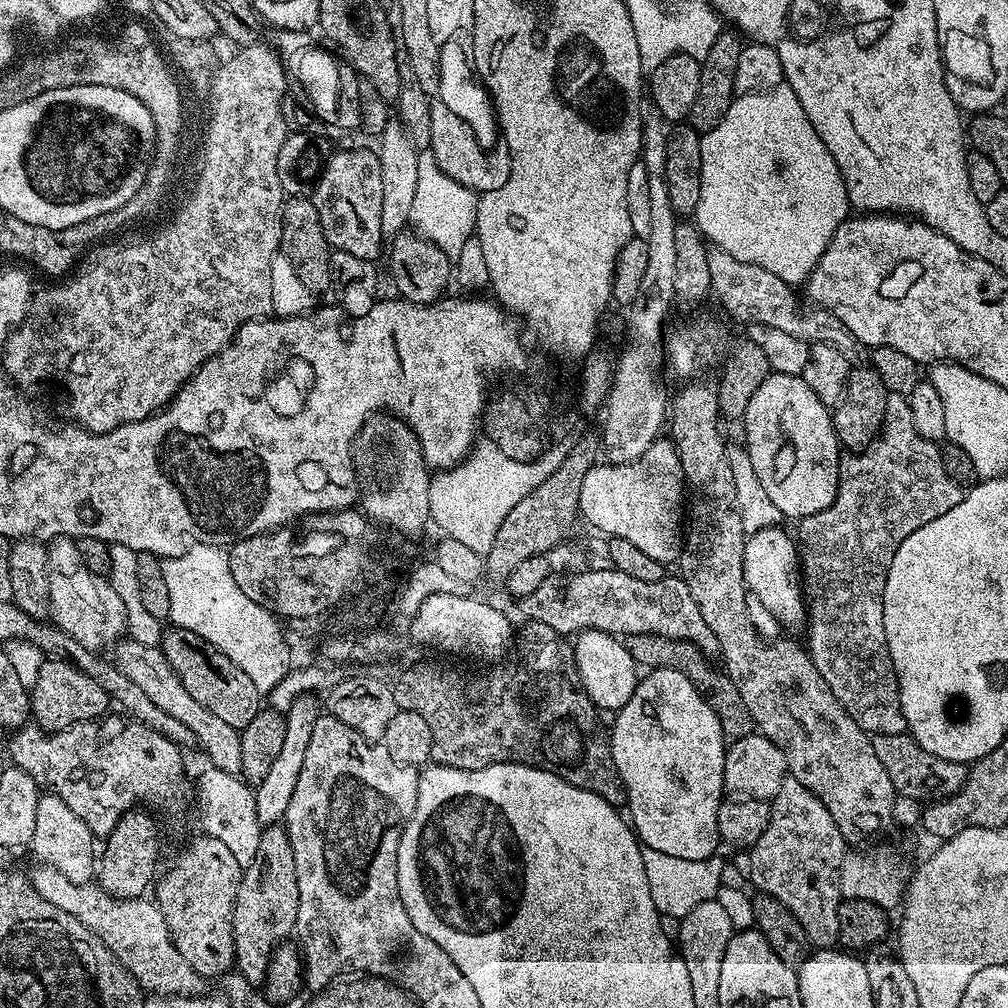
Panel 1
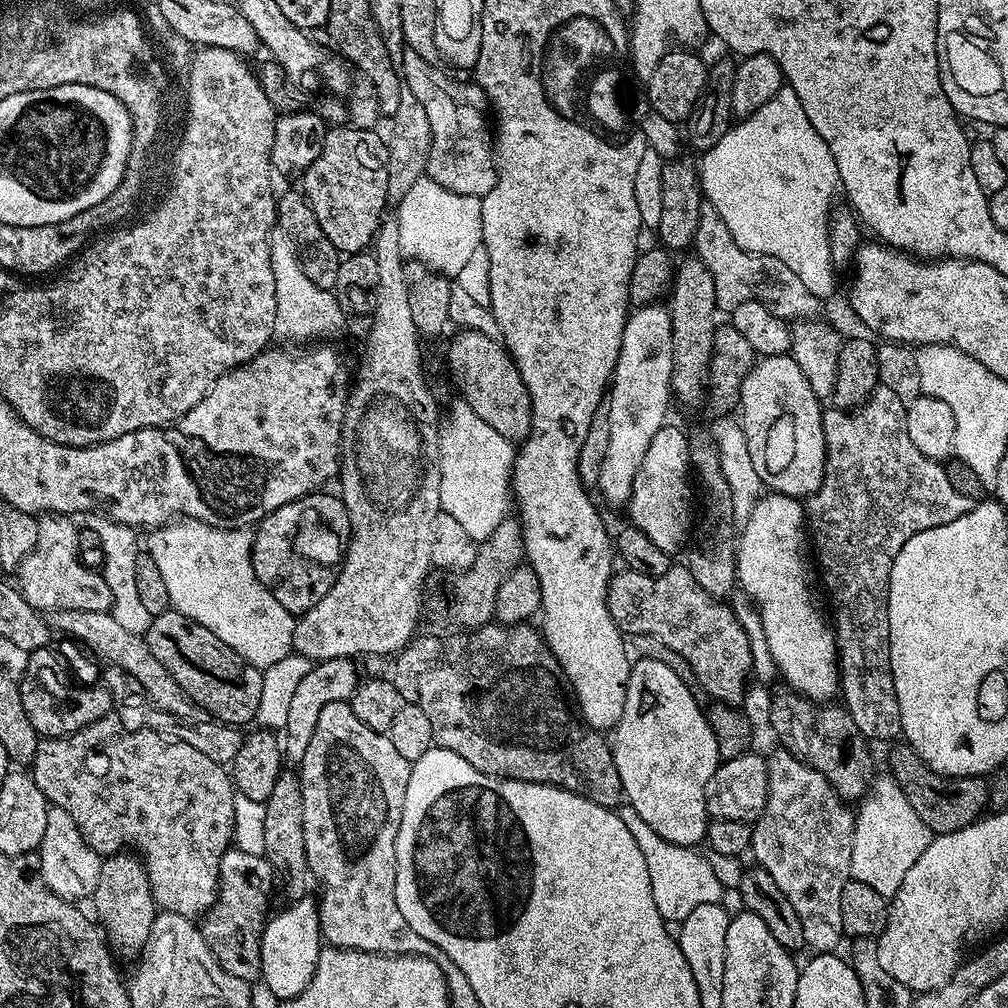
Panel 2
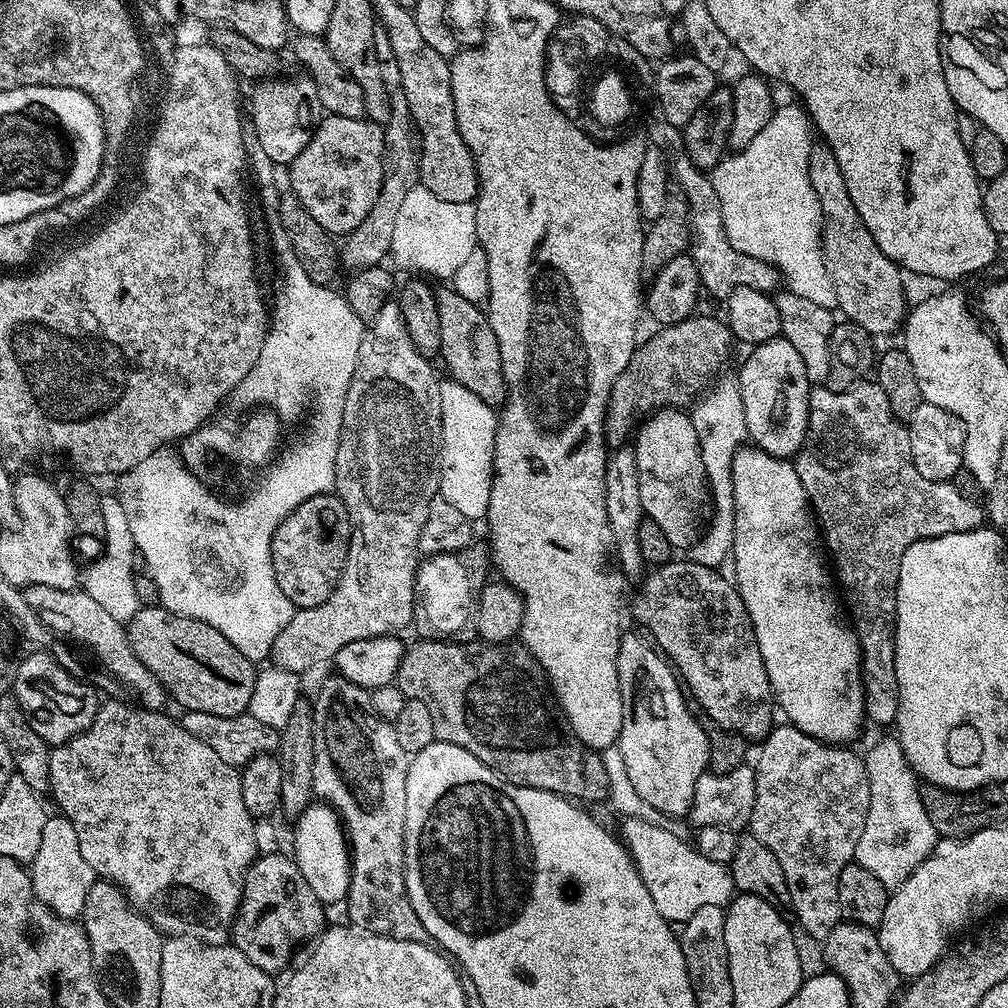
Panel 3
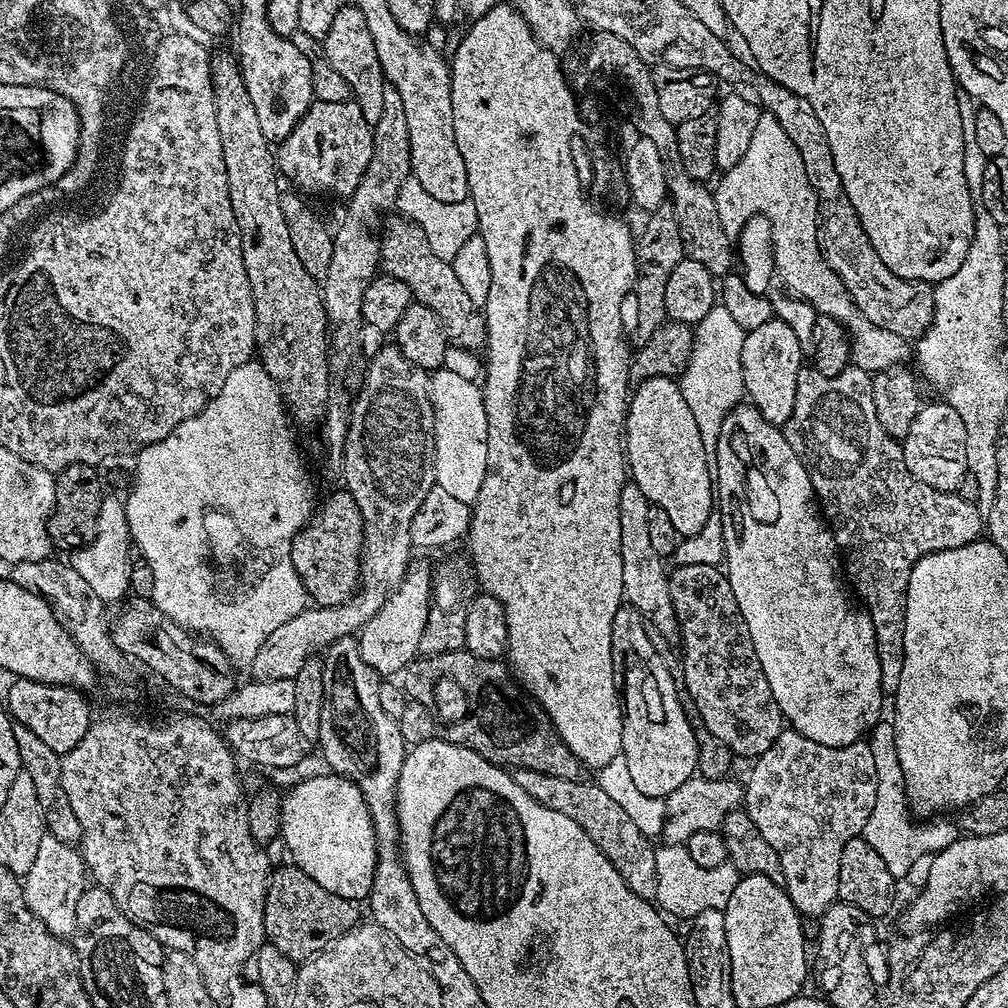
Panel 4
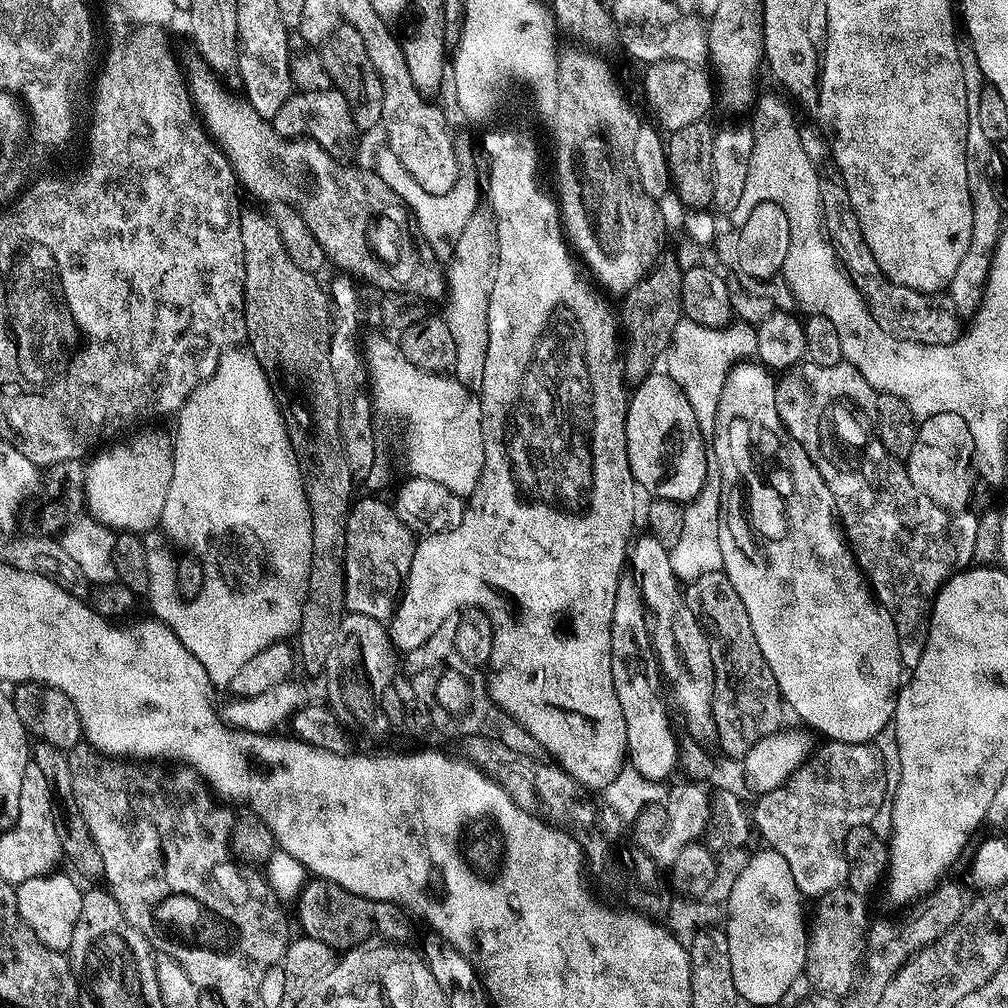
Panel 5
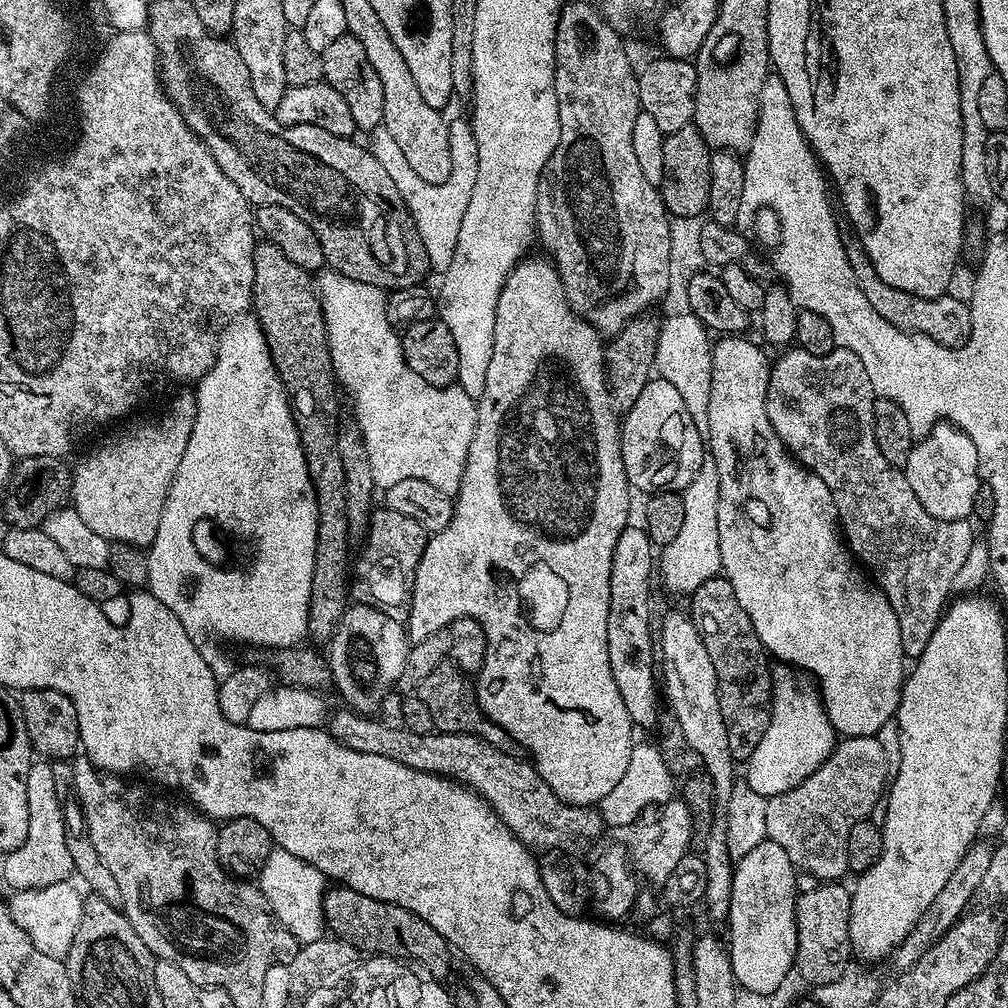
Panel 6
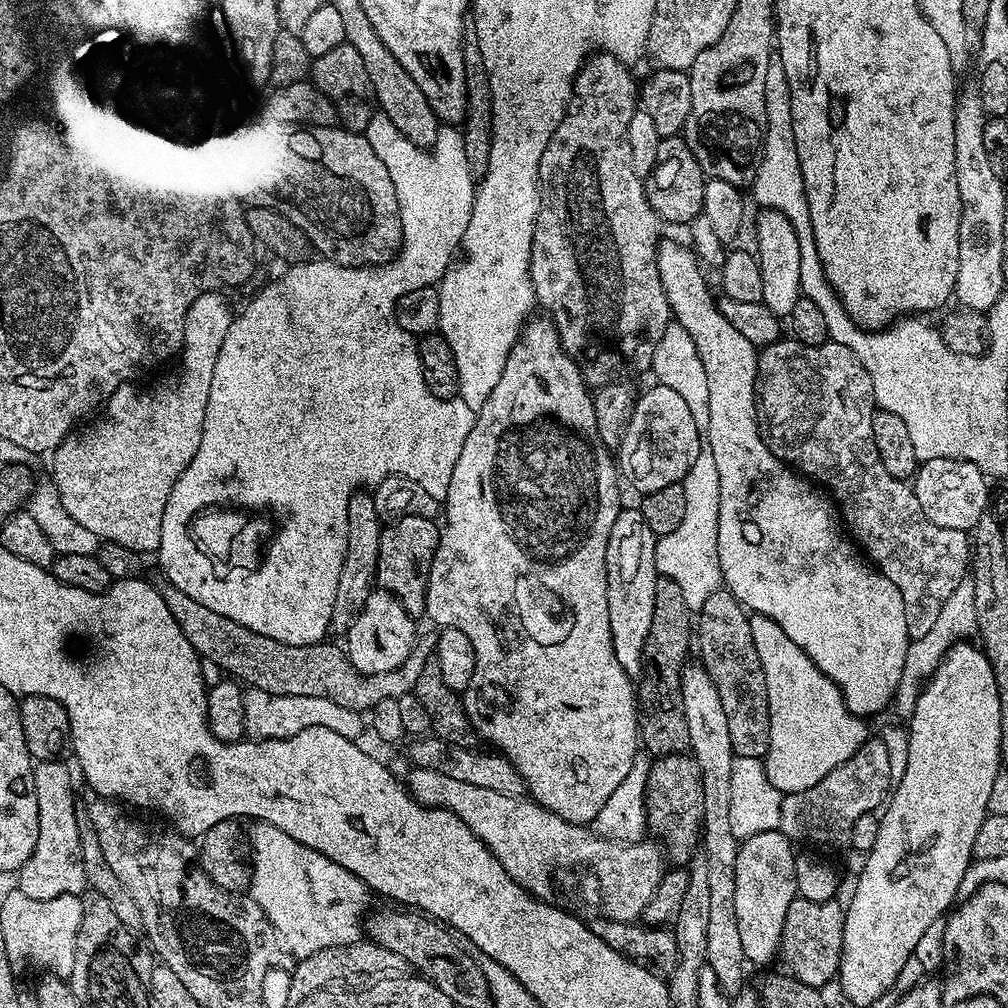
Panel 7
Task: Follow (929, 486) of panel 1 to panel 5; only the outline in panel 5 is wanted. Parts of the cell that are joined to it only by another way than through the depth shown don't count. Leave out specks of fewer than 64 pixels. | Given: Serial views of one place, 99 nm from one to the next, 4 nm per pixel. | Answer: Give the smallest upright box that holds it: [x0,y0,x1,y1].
[776,359,979,665]

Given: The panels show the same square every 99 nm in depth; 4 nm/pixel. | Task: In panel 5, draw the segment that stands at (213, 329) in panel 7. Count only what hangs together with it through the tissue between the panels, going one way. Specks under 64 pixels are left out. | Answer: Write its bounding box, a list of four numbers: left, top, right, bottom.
[84,432,172,534]

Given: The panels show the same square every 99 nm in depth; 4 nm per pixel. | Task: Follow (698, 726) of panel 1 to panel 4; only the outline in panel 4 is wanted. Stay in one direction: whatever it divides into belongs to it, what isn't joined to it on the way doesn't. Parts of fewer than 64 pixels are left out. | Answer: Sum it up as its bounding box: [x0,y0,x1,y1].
[612,606,698,797]

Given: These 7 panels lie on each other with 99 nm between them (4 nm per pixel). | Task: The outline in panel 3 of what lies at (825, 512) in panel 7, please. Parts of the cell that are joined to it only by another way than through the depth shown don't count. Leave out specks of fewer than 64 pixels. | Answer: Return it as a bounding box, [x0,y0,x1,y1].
[730,447,866,746]

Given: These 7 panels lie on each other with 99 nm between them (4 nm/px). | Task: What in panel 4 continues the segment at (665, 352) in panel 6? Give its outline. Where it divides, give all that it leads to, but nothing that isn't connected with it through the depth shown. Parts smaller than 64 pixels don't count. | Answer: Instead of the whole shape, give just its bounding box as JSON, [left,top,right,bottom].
[678,318,745,458]

